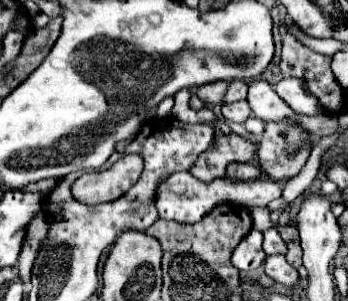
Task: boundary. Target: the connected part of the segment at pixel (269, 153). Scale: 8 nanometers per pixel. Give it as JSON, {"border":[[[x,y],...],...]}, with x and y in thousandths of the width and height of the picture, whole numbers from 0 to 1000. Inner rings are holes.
{"border":[[[839,405],[764,412],[764,432],[741,485],[741,538],[753,571],[793,605],[833,598],[839,585],[851,585],[862,558],[879,545],[897,498],[885,478],[868,478],[879,458],[885,445]],[[833,478],[868,478],[845,525],[816,518],[816,492]]]}

